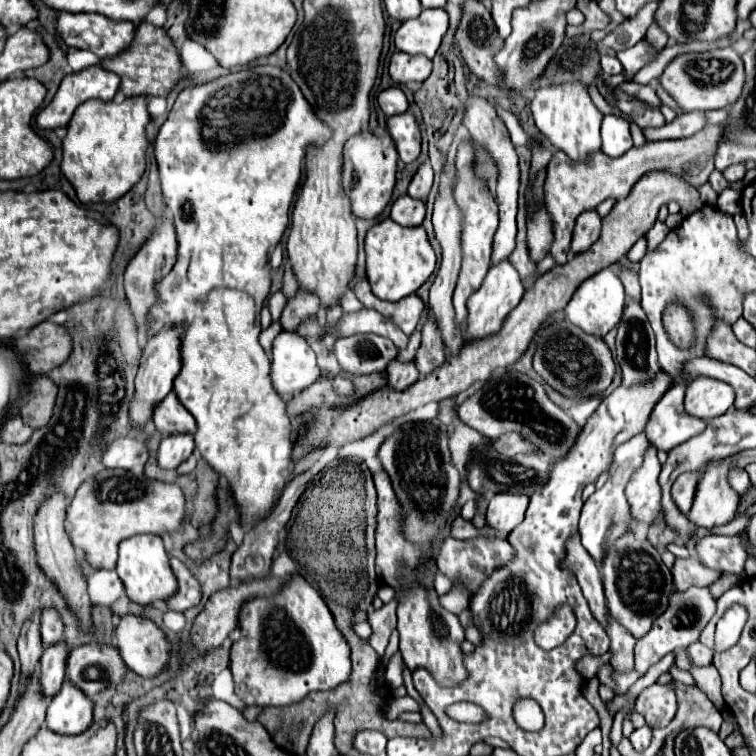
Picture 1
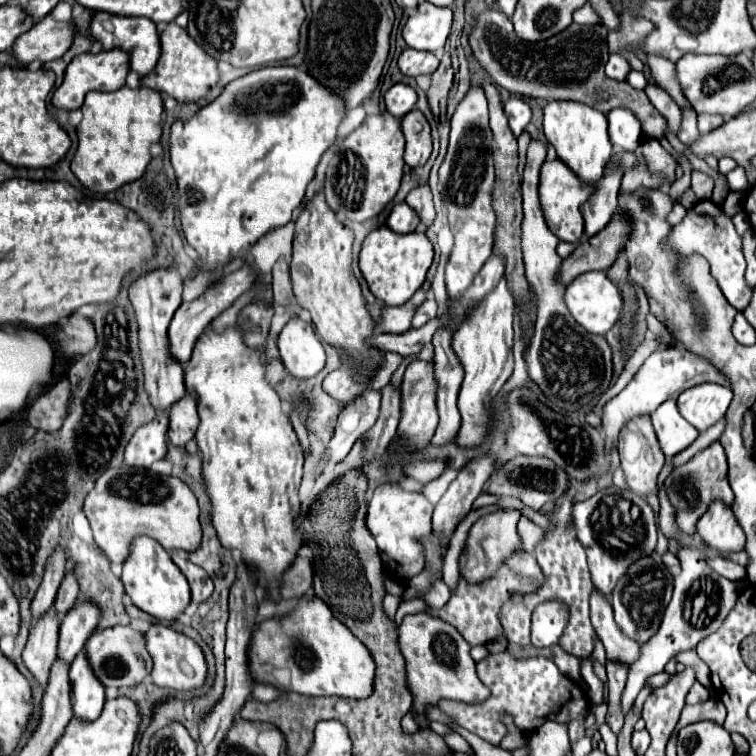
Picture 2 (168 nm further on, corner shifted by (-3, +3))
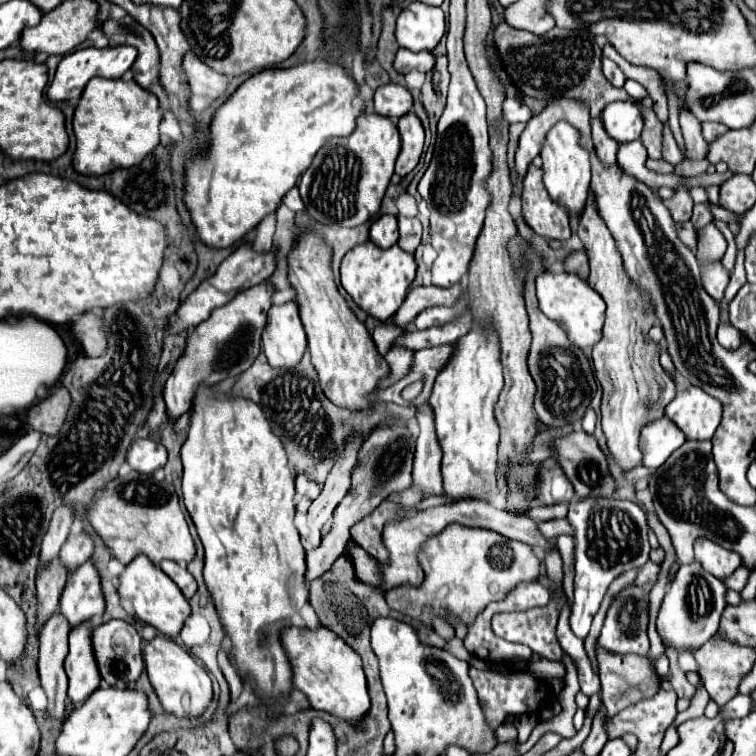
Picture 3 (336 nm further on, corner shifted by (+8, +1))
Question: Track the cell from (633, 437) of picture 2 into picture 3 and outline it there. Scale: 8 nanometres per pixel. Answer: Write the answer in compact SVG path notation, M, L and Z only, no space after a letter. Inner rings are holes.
M588 191L586 209L580 217L578 237L584 243L584 251L590 263L588 285L600 293L606 301L606 323L604 323L604 337L592 349L592 363L596 369L596 379L602 385L602 429L608 439L608 449L622 465L622 469L634 469L642 459L638 449L640 429L652 421L664 417L666 405L676 395L674 381L660 365L660 345L648 339L648 331L652 329L656 315L646 311L644 297L640 289L630 279L624 269L622 255L616 247L616 241L606 227L604 219L598 213L596 197Z

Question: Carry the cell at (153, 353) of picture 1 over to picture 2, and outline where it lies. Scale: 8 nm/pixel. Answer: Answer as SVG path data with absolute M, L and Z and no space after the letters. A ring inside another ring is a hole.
M241 267L229 275L225 275L223 279L219 279L219 283L215 283L213 287L205 289L205 293L191 301L191 303L181 303L179 309L175 311L173 319L171 319L171 325L169 325L169 353L173 357L173 361L177 363L187 363L189 357L191 357L191 351L193 351L193 345L195 345L195 339L203 333L203 329L221 313L225 311L239 295L243 295L255 281L255 275L249 271L249 267Z

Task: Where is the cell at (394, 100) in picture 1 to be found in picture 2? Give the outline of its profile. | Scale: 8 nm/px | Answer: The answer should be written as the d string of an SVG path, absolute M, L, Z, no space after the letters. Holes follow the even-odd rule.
M397 83L393 85L385 95L385 105L387 105L387 111L393 115L393 117L403 117L407 115L413 107L415 107L415 101L417 101L417 93L413 87L409 85L403 85L403 83Z

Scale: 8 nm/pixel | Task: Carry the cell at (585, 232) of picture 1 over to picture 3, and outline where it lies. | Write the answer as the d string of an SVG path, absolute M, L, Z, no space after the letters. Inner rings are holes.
M594 119L592 123L592 141L594 141L596 155L600 157L600 161L604 161L604 165L616 165L618 143L612 141L612 137L606 133L602 119Z

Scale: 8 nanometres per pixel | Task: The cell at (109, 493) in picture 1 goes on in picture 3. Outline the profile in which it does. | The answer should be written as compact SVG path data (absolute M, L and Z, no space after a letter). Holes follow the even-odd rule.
M130 471L128 475L108 483L102 497L88 511L88 521L112 551L112 555L124 565L128 565L136 555L146 555L154 565L164 559L190 563L196 555L174 485L166 481L158 483L152 475Z

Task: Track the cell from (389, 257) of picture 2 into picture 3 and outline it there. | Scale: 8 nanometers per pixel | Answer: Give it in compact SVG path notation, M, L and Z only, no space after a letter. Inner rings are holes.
M366 241L344 255L340 265L340 283L362 311L366 311L378 321L388 321L400 309L408 293L408 287L414 281L414 273L416 273L414 255L404 253L398 245L390 249L380 249Z

